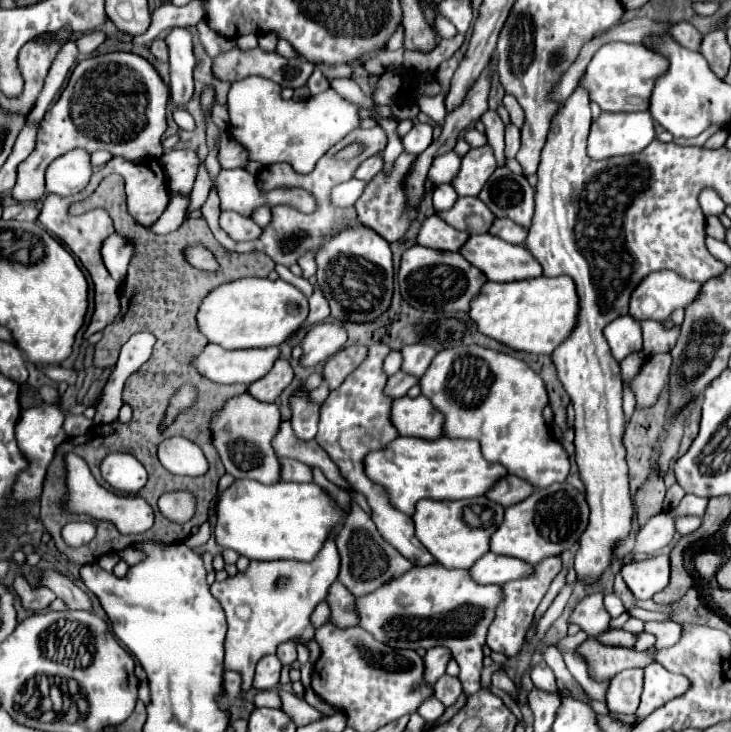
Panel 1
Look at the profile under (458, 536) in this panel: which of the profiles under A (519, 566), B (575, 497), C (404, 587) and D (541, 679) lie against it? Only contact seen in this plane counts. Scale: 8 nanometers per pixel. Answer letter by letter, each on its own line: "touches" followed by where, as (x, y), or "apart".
A: touches (478, 559)
B: touches (498, 529)
C: touches (450, 568)
D: apart

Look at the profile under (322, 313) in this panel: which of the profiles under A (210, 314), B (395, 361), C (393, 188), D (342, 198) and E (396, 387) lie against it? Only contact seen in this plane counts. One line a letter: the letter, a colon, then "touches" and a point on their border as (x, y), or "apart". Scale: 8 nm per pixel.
A: touches (309, 311)
B: apart
C: apart
D: apart
E: apart

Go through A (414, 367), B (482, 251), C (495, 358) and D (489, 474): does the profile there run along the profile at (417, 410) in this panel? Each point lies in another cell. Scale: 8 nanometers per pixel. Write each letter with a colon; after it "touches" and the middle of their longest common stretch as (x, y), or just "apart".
A: apart
B: apart
C: touches (438, 410)
D: touches (421, 438)

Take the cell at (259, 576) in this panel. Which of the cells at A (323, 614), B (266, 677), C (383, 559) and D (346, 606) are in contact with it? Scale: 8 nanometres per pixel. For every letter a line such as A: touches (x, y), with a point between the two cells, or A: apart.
A: touches (312, 613)
B: touches (256, 665)
C: touches (339, 556)
D: touches (329, 588)

